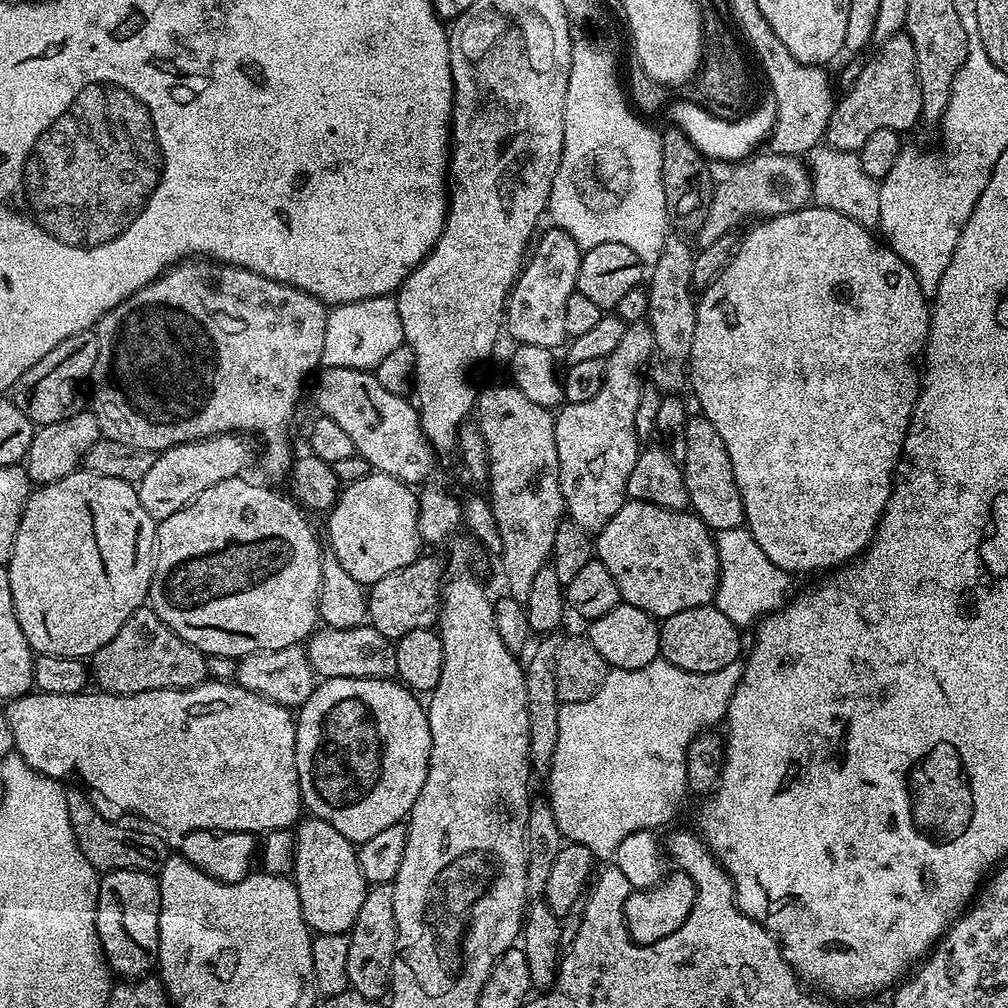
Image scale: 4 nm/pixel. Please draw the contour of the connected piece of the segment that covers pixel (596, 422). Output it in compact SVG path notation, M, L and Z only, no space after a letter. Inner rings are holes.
M647 323L627 325L622 342L604 361L602 390L590 402L565 403L555 413L554 438L560 463L560 489L567 519L595 534L618 514L628 495L626 482L638 455L634 414L638 410L642 373L652 348L652 330Z

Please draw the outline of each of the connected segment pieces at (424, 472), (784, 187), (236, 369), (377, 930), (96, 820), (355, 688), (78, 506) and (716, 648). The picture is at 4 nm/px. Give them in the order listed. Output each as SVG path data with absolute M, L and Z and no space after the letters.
M325 367L315 380L316 389L312 392L313 398L316 399L315 411L321 416L331 418L348 435L350 442L354 442L356 455L368 463L369 469L390 474L390 478L398 478L409 486L423 485L431 477L428 475L435 470L438 456L424 437L419 411L408 396L390 394L390 390L383 388L382 382L378 382L375 371L372 370L363 372L357 368Z
M771 150L765 151L765 156L753 155L751 158L739 161L724 177L719 177L718 183L712 189L712 201L710 210L706 214L706 222L696 229L694 233L695 247L697 249L711 246L718 242L720 236L727 236L740 224L740 220L748 220L751 216L756 218L771 218L781 216L787 212L797 212L800 208L809 207L812 198L812 173L805 161L799 156L783 156Z
M185 258L173 264L164 275L152 280L146 287L139 288L130 298L114 306L104 314L100 323L95 325L94 331L100 345L98 362L94 366L90 381L90 411L98 418L100 431L107 439L126 442L126 446L138 446L138 450L153 454L165 452L167 448L186 442L208 440L212 436L253 432L264 439L264 460L268 463L269 470L276 476L287 477L292 467L294 451L292 452L288 445L288 436L284 431L296 412L296 403L300 400L304 379L308 375L311 377L321 367L322 342L326 342L328 313L329 309L321 300L306 294L293 284L283 284L262 274L236 268L233 264L222 264L211 258Z
M374 884L369 887L366 902L358 910L358 918L347 933L350 954L346 957L349 989L367 999L379 1001L389 991L392 967L396 957L396 919L394 918L394 890L392 884Z
M74 790L68 792L68 809L70 810L70 826L74 830L74 838L86 854L86 862L96 868L97 873L103 874L114 870L138 870L158 874L168 860L170 849L163 840L163 835L152 832L131 832L112 820L107 820L86 797Z
M324 678L317 683L316 688L306 698L306 702L300 705L296 721L296 765L298 766L298 778L300 779L300 798L305 809L308 808L313 817L318 820L330 822L342 838L351 840L359 846L364 844L374 834L387 830L390 826L401 823L411 813L414 802L422 790L422 782L426 782L428 763L430 762L430 722L425 705L420 704L421 697L413 692L411 688L405 688L403 684L395 679L379 680L378 678Z
M77 470L66 478L58 478L58 482L41 484L33 491L24 507L18 534L14 538L12 557L6 565L10 578L10 594L14 598L14 614L18 614L18 626L22 626L22 634L26 634L26 642L32 647L33 653L91 658L98 649L106 646L106 642L110 642L110 638L114 638L114 634L118 634L118 630L122 630L122 622L126 622L126 618L130 618L134 610L145 607L152 590L156 526L157 521L146 514L146 506L142 506L136 488L122 478L106 478L102 474Z
M715 603L694 606L690 610L678 610L678 614L663 617L660 624L660 656L682 670L710 674L714 670L722 670L722 666L730 666L730 662L741 659L740 632L738 625L730 622L730 618L726 618L726 614L722 614L722 610L718 610Z

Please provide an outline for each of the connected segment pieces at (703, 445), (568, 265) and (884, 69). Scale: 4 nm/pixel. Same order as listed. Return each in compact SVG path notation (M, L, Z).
M702 414L689 415L684 427L684 485L688 491L691 511L713 533L745 527L744 507L734 482L734 470L730 466L730 454L718 435L718 430Z
M555 226L549 229L549 232L539 233L508 294L506 332L513 336L516 344L556 350L560 343L563 345L569 339L566 334L566 301L576 291L582 249L578 242L574 242L574 238L570 238L570 234L566 234L566 230Z
M906 34L879 41L876 53L856 76L852 89L835 101L826 133L826 142L838 152L859 153L862 142L874 130L894 130L907 134L922 117L922 90L916 73L914 42Z

